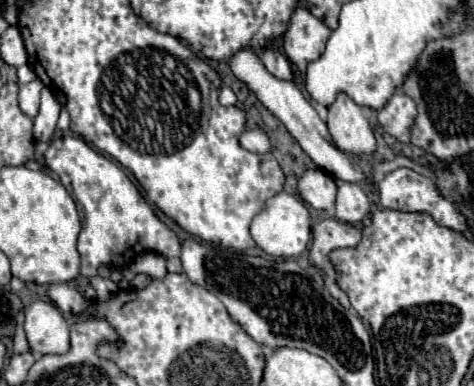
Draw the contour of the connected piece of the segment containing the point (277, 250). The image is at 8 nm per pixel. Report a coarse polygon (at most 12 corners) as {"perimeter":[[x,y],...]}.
{"perimeter":[[290,193],[274,195],[250,225],[258,247],[298,257],[310,213]]}

